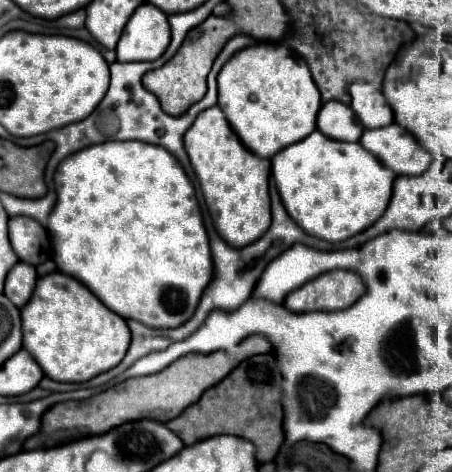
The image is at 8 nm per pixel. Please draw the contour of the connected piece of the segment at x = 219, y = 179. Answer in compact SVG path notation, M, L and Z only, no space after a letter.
M210 107L196 117L184 135L184 147L200 181L204 201L218 235L232 247L246 247L260 239L260 235L264 235L264 231L270 227L270 161L252 155L240 143L218 107Z

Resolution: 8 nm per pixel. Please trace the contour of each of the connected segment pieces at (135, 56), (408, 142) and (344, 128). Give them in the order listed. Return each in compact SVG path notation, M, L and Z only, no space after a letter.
M142 3L128 19L118 41L116 53L120 63L154 61L170 43L168 15L150 3Z
M396 123L372 131L366 129L360 145L396 175L420 175L432 163L432 155Z
M328 101L318 113L318 131L338 141L358 141L364 127L352 115L352 109L338 101Z

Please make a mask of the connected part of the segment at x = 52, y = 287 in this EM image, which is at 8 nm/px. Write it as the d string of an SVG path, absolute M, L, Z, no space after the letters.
M54 271L36 281L32 299L20 309L22 347L42 367L44 375L54 381L84 383L110 371L126 355L130 331L126 321L106 309L74 277Z

